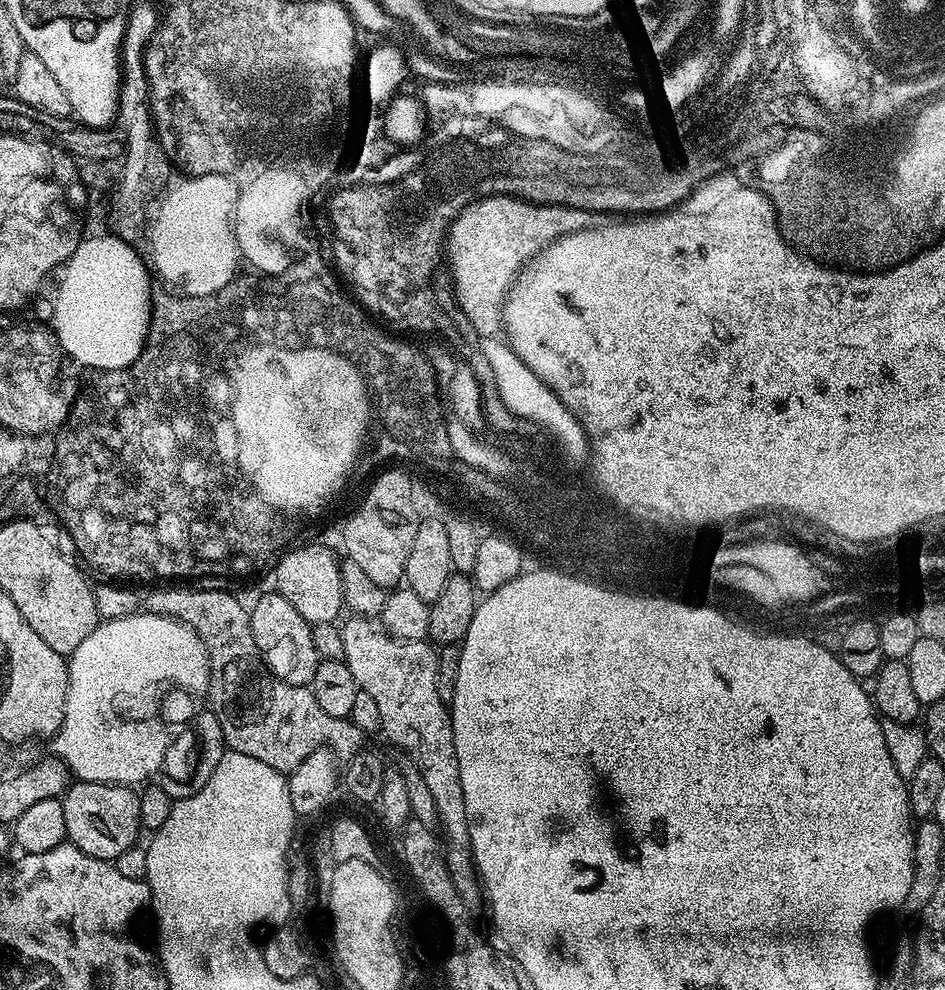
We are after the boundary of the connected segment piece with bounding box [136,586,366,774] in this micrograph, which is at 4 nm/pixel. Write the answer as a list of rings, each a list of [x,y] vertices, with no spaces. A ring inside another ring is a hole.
[[[142,586],[136,592],[136,600],[143,611],[157,613],[160,616],[173,616],[189,625],[202,638],[207,647],[208,665],[211,668],[207,695],[212,695],[211,711],[215,712],[222,726],[225,745],[238,754],[250,754],[250,758],[258,758],[258,762],[266,762],[266,766],[274,766],[274,770],[290,774],[306,758],[310,758],[322,747],[332,749],[337,761],[353,760],[365,747],[366,734],[351,719],[339,720],[330,718],[322,706],[314,699],[311,687],[290,686],[273,675],[265,665],[253,631],[250,630],[249,609],[232,594],[222,590],[190,590],[188,588],[156,588],[160,586]]]

